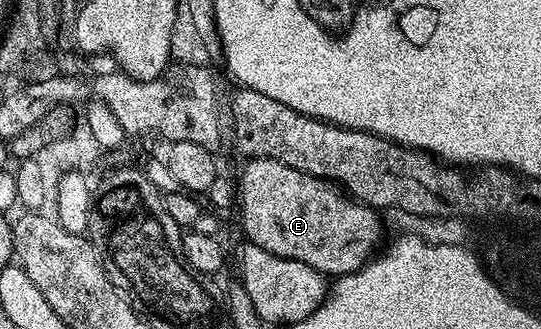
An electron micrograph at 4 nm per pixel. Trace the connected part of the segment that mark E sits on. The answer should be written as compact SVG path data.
M252 157L245 164L242 178L236 181L236 201L240 209L242 205L242 229L246 232L245 240L249 244L259 245L264 251L284 259L298 260L323 275L356 273L375 252L374 244L382 237L382 221L378 218L381 216L370 206L355 201L339 186L296 171L276 159Z

